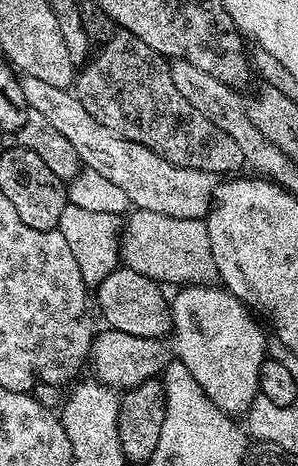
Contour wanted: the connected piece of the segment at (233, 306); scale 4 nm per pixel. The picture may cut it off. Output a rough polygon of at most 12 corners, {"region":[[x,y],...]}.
{"region":[[222,285],[170,299],[171,350],[223,414],[260,397],[260,319]]}

